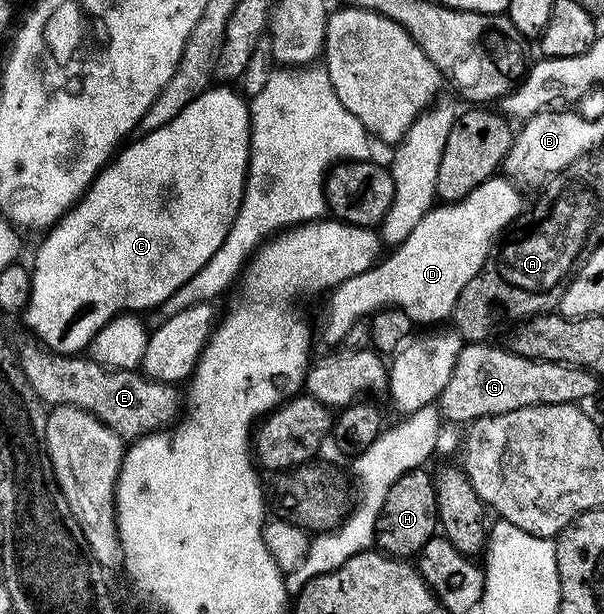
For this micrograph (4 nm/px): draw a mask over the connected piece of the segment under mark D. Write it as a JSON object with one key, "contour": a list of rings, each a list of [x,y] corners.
{"contour":[[[495,176],[488,179],[484,184],[480,184],[476,188],[472,188],[472,192],[468,192],[468,196],[464,196],[460,201],[455,202],[453,204],[438,204],[435,205],[433,209],[430,209],[428,213],[420,220],[420,224],[413,229],[412,234],[408,236],[406,240],[402,243],[395,245],[390,255],[383,257],[381,260],[374,263],[370,269],[365,270],[364,272],[360,272],[356,276],[352,276],[348,280],[344,280],[341,284],[334,287],[333,290],[329,291],[328,297],[325,299],[326,302],[326,323],[322,326],[322,334],[327,338],[330,342],[338,342],[342,337],[345,336],[346,333],[349,332],[350,329],[353,328],[354,325],[357,324],[358,321],[363,318],[363,320],[369,319],[371,316],[378,313],[380,310],[384,310],[387,308],[393,308],[395,310],[402,310],[409,317],[411,322],[415,324],[421,324],[421,322],[440,322],[436,324],[442,324],[442,322],[451,317],[454,313],[454,305],[456,304],[456,300],[460,296],[460,292],[464,292],[464,284],[468,284],[468,280],[472,280],[472,276],[476,276],[478,272],[480,272],[483,265],[488,262],[488,259],[491,257],[490,249],[494,246],[494,241],[498,238],[498,233],[501,232],[502,229],[505,228],[506,225],[509,224],[510,221],[513,220],[514,217],[517,216],[518,213],[522,210],[522,198],[523,196],[520,193],[520,190],[514,183],[510,180],[510,178],[505,176]]]}

